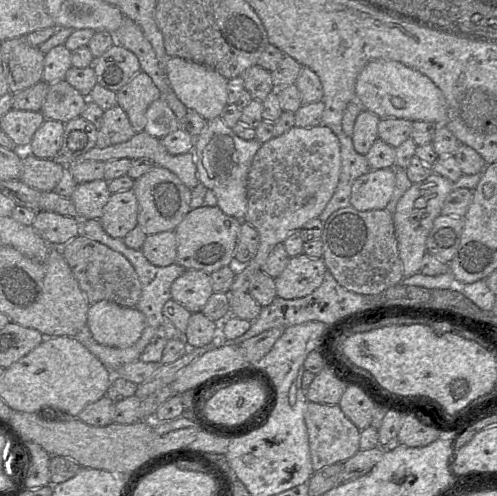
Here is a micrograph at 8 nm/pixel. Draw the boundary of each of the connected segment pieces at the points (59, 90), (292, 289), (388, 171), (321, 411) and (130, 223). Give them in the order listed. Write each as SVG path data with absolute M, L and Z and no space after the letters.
M65 79L55 81L49 84L41 112L46 119L65 123L80 116L87 103L87 98Z
M304 253L290 258L284 271L275 278L277 296L283 299L299 299L310 295L322 284L326 271L322 258L311 258Z
M394 167L370 170L353 183L350 206L359 211L386 209L395 185Z
M308 401L305 423L313 471L343 463L360 450L360 430L346 417L339 405L317 404Z
M133 189L111 194L100 222L111 237L124 239L138 225L138 202Z

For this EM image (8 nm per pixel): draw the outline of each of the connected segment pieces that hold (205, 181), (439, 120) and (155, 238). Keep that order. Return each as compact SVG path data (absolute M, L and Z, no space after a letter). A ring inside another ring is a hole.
M220 117L207 121L202 132L195 137L192 150L199 182L212 190L218 207L228 216L244 221L248 208L247 179L253 158L261 143L246 141L236 136Z
M397 61L369 62L357 77L355 93L362 108L380 119L423 121L438 126L444 126L447 121L447 105L441 91L425 75Z
M175 231L147 235L141 250L147 260L155 266L169 266L177 262Z

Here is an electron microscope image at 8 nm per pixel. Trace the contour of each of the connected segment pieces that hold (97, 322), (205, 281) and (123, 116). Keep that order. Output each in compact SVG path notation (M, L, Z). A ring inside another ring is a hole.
M102 300L90 305L87 330L101 345L125 349L134 345L146 326L146 318L135 307Z
M186 270L171 285L171 298L189 312L201 312L213 294L212 280L203 270Z
M119 105L103 113L102 124L98 129L96 146L104 148L130 140L136 131L132 127L127 113Z

